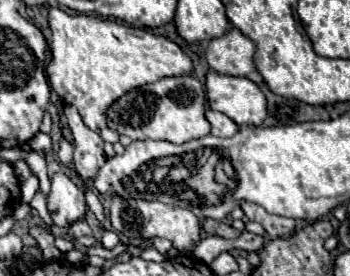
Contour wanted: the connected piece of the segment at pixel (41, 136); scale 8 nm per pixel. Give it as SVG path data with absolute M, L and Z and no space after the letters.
M38 133L38 135L30 141L30 145L32 145L36 151L44 151L44 153L50 153L50 151L52 151L52 139L50 139L50 135L46 135L46 133Z

